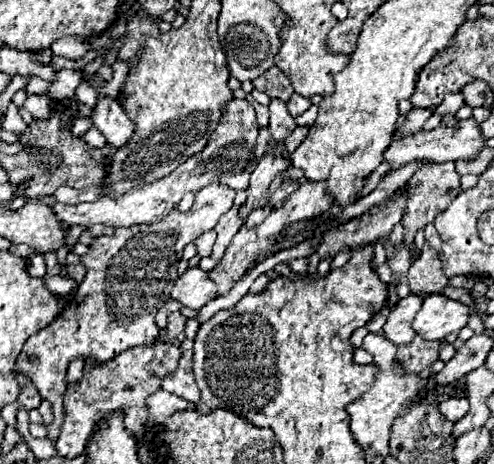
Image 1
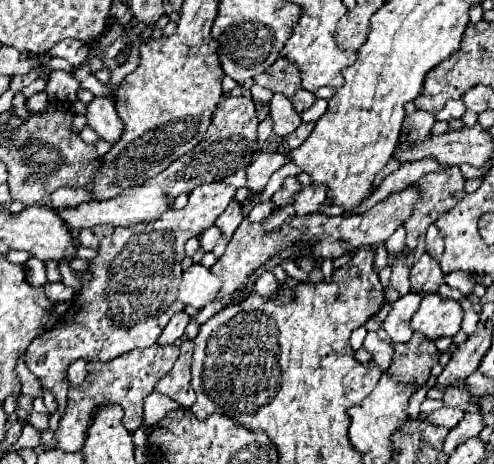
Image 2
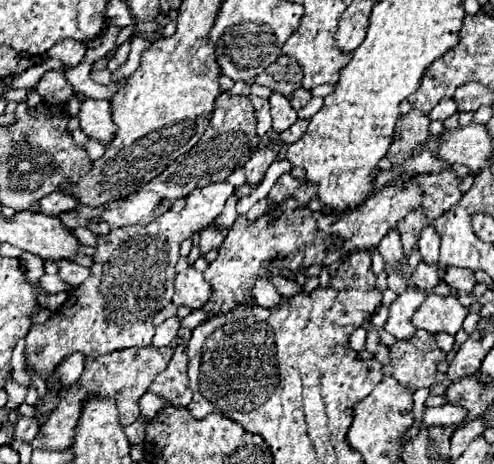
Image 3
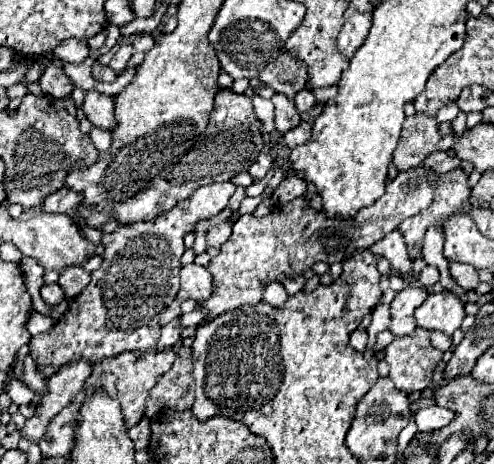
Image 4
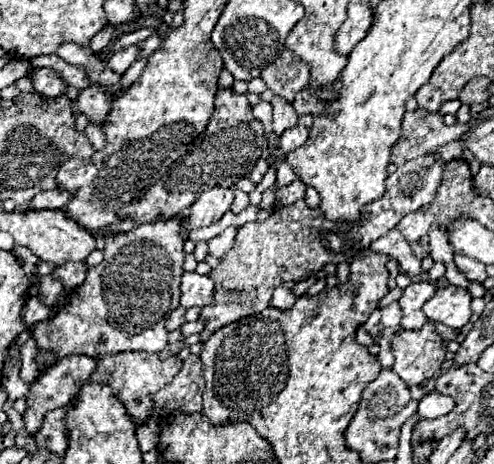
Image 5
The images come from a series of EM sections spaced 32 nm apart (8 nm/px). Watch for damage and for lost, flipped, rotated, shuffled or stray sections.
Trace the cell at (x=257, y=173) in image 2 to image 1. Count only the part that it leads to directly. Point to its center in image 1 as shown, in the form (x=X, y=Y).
(x=267, y=168)

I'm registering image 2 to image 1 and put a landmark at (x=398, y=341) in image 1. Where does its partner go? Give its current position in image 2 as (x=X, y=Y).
(x=396, y=343)

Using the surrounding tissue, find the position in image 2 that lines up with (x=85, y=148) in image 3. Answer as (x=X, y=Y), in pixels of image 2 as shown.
(x=92, y=141)

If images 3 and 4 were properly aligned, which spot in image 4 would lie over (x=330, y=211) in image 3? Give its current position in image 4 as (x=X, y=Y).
(x=336, y=213)

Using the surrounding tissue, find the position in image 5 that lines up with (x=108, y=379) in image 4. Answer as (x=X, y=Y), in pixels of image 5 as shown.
(x=111, y=378)

